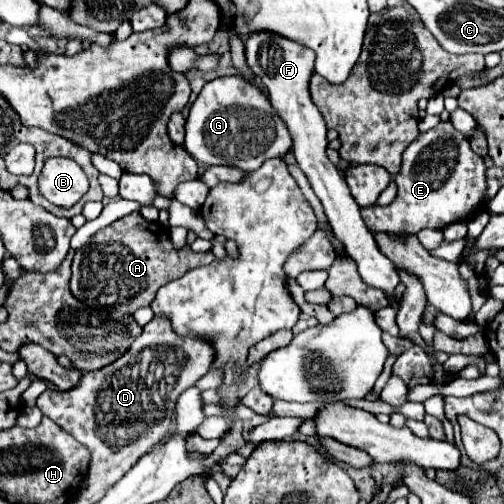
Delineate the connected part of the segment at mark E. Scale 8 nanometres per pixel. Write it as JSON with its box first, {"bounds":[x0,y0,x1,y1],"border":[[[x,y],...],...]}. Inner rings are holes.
{"bounds":[361,122,487,234],"border":[[[439,122],[435,128],[419,134],[403,152],[401,172],[393,178],[399,188],[397,198],[389,206],[373,204],[361,208],[361,218],[375,234],[417,234],[423,228],[443,230],[451,222],[467,220],[477,212],[487,190],[485,170],[483,158],[475,156],[467,136],[455,130],[451,122]]]}

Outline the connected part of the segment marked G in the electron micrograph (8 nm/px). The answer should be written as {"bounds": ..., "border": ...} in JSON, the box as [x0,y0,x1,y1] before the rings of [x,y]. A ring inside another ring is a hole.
{"bounds":[183,74,291,172],"border":[[[235,74],[215,78],[203,86],[189,112],[183,146],[197,162],[225,164],[253,172],[269,158],[283,158],[291,150],[291,136],[263,88]]]}

